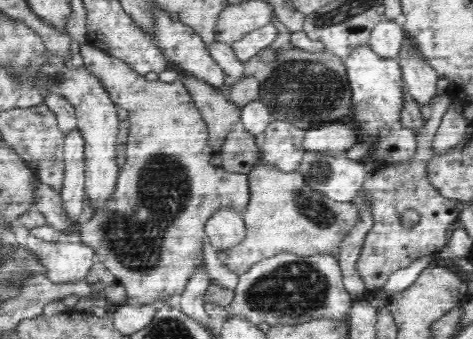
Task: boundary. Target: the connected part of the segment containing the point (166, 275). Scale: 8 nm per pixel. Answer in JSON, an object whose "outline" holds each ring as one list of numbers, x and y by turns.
{"outline":[[84,45,82,57,95,70,103,88,115,105,128,111,130,130,127,138,127,159,118,171,115,189,104,206,91,211,79,221,77,241,93,248,97,260,124,285,128,303,153,304,177,299,190,275,203,261,204,227,218,208,235,208,243,213,250,198,248,174,225,171,209,163,213,154,208,144,208,129,199,108,181,81,164,83,148,81,125,60,116,59,97,47]]}

